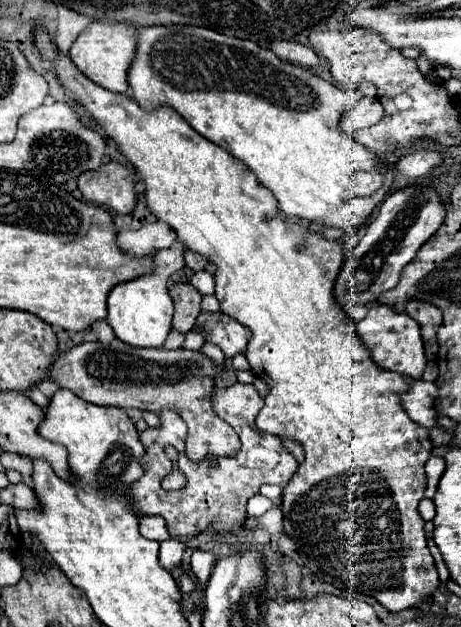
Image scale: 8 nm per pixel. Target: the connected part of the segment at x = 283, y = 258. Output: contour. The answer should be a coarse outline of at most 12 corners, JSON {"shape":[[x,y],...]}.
{"shape":[[36,51],[216,265],[270,387],[304,565],[388,611],[440,579],[432,443],[334,303],[338,239],[278,221],[172,107]]}

